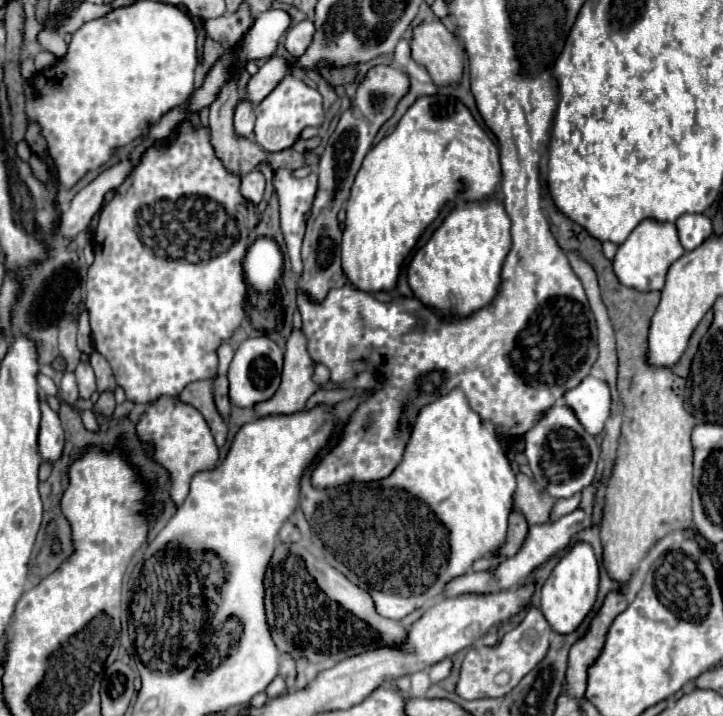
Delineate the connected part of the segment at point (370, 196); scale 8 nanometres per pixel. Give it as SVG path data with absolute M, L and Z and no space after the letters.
M418 98L396 130L364 158L352 186L340 244L342 270L362 292L394 290L400 266L422 232L450 200L478 202L490 198L502 180L496 144L470 110L456 98Z

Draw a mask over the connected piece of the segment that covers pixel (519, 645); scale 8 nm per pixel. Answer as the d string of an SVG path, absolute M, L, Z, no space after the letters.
M530 606L524 620L510 632L504 634L504 638L492 646L478 646L470 650L462 664L462 674L456 684L456 694L464 700L478 700L478 698L494 698L508 694L548 652L552 640L552 628L544 614Z

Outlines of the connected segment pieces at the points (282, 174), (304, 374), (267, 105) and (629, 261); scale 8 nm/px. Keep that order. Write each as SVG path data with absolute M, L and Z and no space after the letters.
M276 170L274 188L280 200L280 230L284 234L288 256L292 260L292 270L300 276L300 248L306 230L304 214L310 210L314 202L318 178L314 172L310 172L306 178L294 178L290 170Z
M292 330L288 342L286 342L286 352L284 352L284 362L282 368L282 382L278 392L274 394L274 398L270 398L268 402L260 402L256 404L254 412L258 416L270 416L270 414L294 414L298 410L302 410L308 402L308 398L320 390L320 386L312 380L314 374L314 360L308 354L308 340L304 336L302 330Z
M286 76L258 106L256 106L256 142L266 152L280 152L290 148L300 132L306 126L322 126L324 110L322 110L322 96L318 90L306 86L302 80L294 76Z
M646 218L632 230L632 234L622 242L622 246L618 246L618 252L614 256L614 272L624 286L644 290L644 292L662 290L670 264L676 262L682 254L684 248L680 246L676 226L672 222L658 222Z

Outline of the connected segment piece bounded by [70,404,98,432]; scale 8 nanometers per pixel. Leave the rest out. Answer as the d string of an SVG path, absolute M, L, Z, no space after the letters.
M72 404L70 408L74 408L74 410L80 414L84 426L86 426L90 432L98 432L98 422L96 422L96 418L94 418L94 414L92 414L90 410L80 410L80 408L76 408L74 404Z

